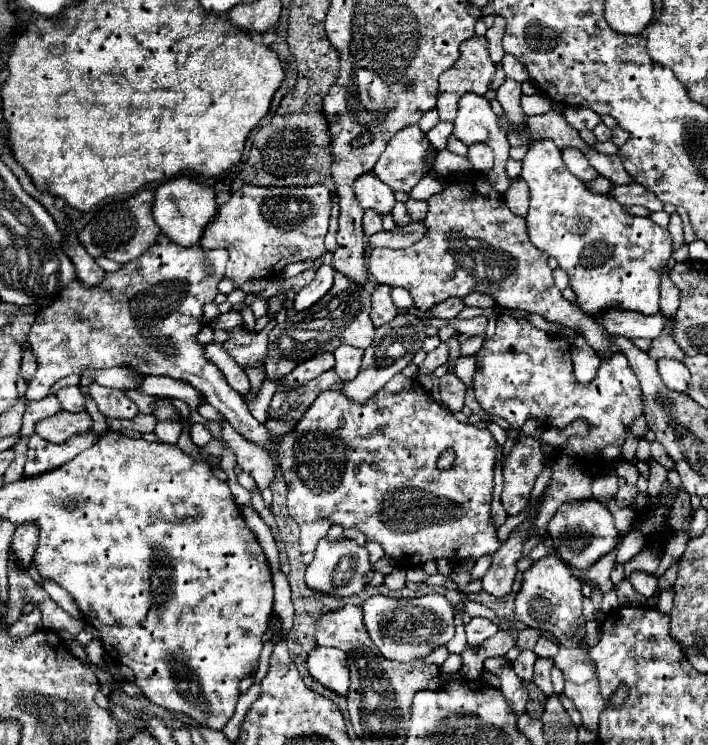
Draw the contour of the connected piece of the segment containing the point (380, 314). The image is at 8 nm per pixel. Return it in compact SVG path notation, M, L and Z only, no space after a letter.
M378 284L374 290L372 290L372 312L370 312L370 318L376 326L382 326L386 322L390 322L396 314L398 314L398 308L394 306L392 298L390 298L390 288L384 286L384 284Z

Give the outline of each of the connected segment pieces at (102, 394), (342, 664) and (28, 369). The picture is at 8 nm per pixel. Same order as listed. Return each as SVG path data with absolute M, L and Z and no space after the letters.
M92 384L92 386L88 386L88 392L106 418L112 418L112 420L134 418L138 414L136 404L130 398L126 398L124 392L120 392L120 390L102 388L98 384Z
M314 648L308 656L308 672L324 688L338 696L348 694L348 662L346 652L338 648Z
M24 350L24 354L22 354L24 358L22 358L22 376L26 378L26 380L30 380L32 376L34 376L34 372L36 372L36 360L34 360L34 354L32 354L32 350Z

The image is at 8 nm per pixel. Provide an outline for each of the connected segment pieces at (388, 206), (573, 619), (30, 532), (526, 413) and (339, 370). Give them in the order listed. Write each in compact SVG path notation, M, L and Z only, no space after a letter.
M374 174L360 176L354 184L354 192L356 192L356 198L362 208L374 210L380 216L388 214L396 202L394 190L390 186L378 182L378 178L374 178Z
M548 556L524 572L522 590L516 596L516 618L530 628L548 630L560 646L572 648L586 638L586 630L582 628L586 624L582 616L582 598L580 580L572 576L570 568L562 560Z
M28 523L17 526L12 538L12 556L20 568L26 568L26 570L30 568L38 540L38 528L35 524Z
M508 314L498 318L496 334L476 352L474 396L488 414L504 418L514 430L520 430L530 416L536 416L548 426L558 426L560 430L574 418L582 418L590 428L586 438L570 438L568 444L548 460L552 466L552 480L534 524L542 536L546 536L546 524L564 502L590 498L592 476L596 470L586 472L582 460L584 464L592 464L596 458L602 460L600 452L604 446L622 446L626 440L626 428L642 414L640 384L624 354L604 360L598 376L590 384L580 384L574 378L570 344L566 344L566 340L550 338L524 318L518 320Z
M340 346L334 350L336 356L336 374L342 380L352 380L354 376L358 376L360 372L360 364L362 364L362 356L364 350L362 348L354 348L354 346Z

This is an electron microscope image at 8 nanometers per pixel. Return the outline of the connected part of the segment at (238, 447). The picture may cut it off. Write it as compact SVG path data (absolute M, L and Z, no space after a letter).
M223 420L221 428L222 438L230 444L240 468L256 480L260 490L268 488L274 480L274 460L261 446L238 434L227 420Z

